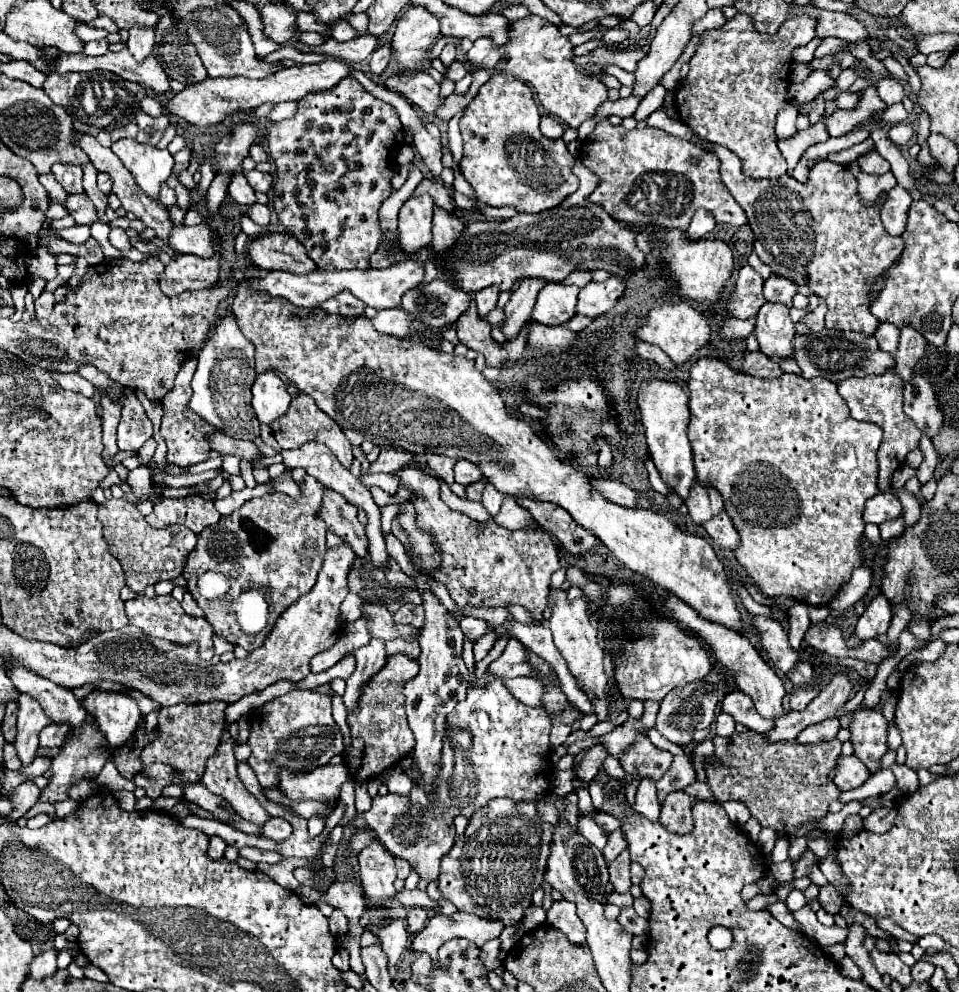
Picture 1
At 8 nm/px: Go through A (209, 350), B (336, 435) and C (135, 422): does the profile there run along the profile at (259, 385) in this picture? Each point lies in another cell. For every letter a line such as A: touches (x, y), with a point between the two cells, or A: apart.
A: touches (251, 400)
B: touches (283, 413)
C: apart

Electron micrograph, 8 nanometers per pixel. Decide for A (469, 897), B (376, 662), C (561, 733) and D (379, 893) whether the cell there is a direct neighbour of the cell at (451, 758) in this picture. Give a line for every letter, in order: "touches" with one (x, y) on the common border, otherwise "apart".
A: touches (500, 797)
B: apart
C: touches (549, 735)
D: touches (384, 846)

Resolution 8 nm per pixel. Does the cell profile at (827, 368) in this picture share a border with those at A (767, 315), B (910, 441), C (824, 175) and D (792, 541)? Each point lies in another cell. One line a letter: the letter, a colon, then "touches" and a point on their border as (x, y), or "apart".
A: touches (793, 345)
B: touches (866, 376)
C: touches (849, 331)
D: touches (819, 376)

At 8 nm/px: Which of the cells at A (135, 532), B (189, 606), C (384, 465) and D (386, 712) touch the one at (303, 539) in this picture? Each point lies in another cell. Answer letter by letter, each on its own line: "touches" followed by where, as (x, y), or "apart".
A: touches (189, 555)
B: touches (196, 601)
C: apart
D: apart

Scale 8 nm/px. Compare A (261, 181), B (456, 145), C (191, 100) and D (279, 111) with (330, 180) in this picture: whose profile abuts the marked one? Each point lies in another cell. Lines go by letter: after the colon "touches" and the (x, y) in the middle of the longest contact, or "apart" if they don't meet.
A: touches (271, 183)
B: apart
C: touches (324, 91)
D: touches (287, 117)

